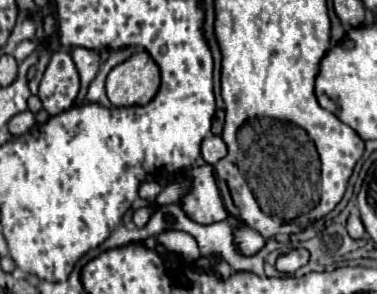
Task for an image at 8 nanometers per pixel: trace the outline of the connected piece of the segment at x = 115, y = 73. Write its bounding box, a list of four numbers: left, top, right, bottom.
[107,50,159,106]

